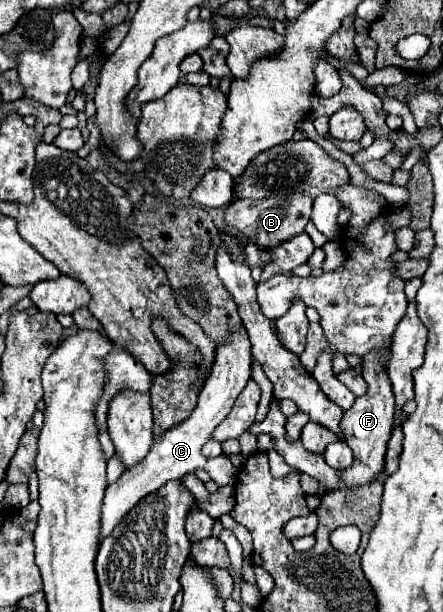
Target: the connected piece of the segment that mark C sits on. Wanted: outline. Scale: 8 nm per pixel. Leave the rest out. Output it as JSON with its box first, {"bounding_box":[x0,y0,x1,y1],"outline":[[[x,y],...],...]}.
{"bounding_box":[102,327,250,537],"outline":[[[244,327],[238,329],[238,333],[232,333],[230,339],[216,349],[216,359],[210,369],[210,375],[206,377],[206,385],[200,391],[198,405],[192,411],[192,415],[182,421],[178,427],[168,429],[160,439],[154,441],[150,453],[132,469],[126,469],[124,475],[108,485],[104,505],[102,505],[102,537],[110,533],[110,529],[148,493],[158,491],[162,485],[166,485],[172,479],[182,479],[188,473],[194,473],[196,469],[206,469],[206,457],[202,455],[204,443],[212,439],[214,429],[226,419],[230,413],[236,397],[242,393],[250,379],[250,341],[244,331]]]}

